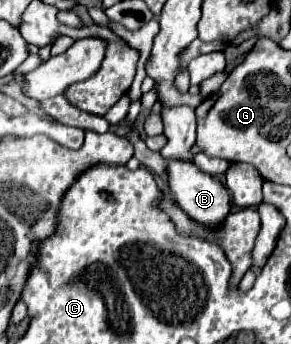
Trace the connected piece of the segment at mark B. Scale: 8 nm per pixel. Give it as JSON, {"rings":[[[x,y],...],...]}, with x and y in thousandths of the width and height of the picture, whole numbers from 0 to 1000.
{"rings":[[[577,468],[577,515],[570,515],[577,549],[598,567],[605,590],[625,602],[625,613],[639,613],[667,642],[735,660],[749,654],[777,619],[790,619],[790,567],[784,549],[742,526],[735,515],[694,503],[660,468]]]}

